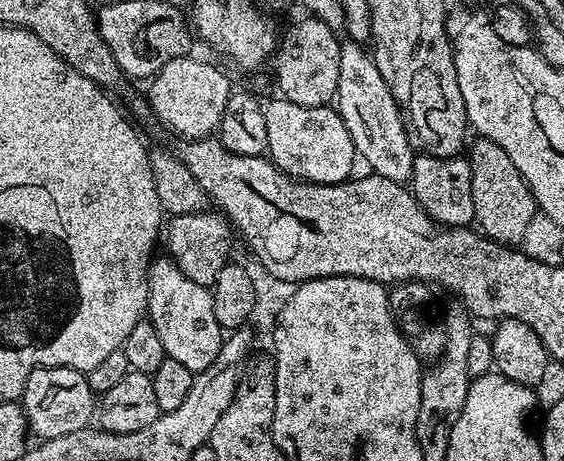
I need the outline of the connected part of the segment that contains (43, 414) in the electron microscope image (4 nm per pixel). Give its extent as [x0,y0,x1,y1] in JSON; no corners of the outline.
[21,368,97,441]

